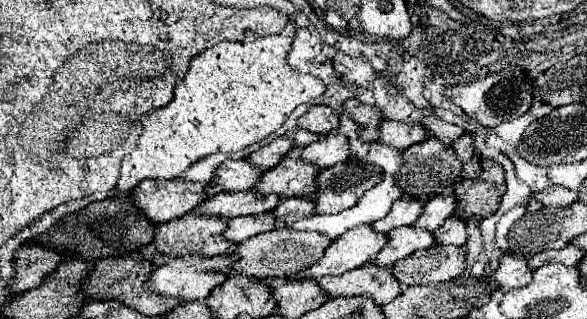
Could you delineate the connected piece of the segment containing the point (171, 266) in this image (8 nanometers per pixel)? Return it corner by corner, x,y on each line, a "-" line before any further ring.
186,255
186,259
172,259
166,265
156,267
150,273
146,287
150,287
150,291
154,291
158,295
170,295
170,297
184,299
184,301
202,301
208,297
212,287
220,285
228,277
230,263
234,263
234,259
230,255
216,255
216,257

